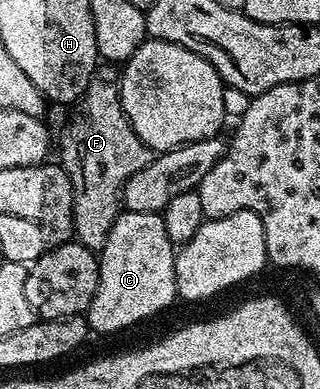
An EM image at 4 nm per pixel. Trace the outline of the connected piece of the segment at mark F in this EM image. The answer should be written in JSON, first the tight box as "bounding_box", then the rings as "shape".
{"bounding_box":[57,69,153,251],"shape":[[[107,69],[98,70],[71,111],[63,134],[58,134],[57,149],[63,152],[61,164],[71,180],[73,237],[85,247],[102,251],[113,223],[119,218],[125,183],[141,167],[149,167],[153,151],[133,131],[119,102],[119,82]]]}

